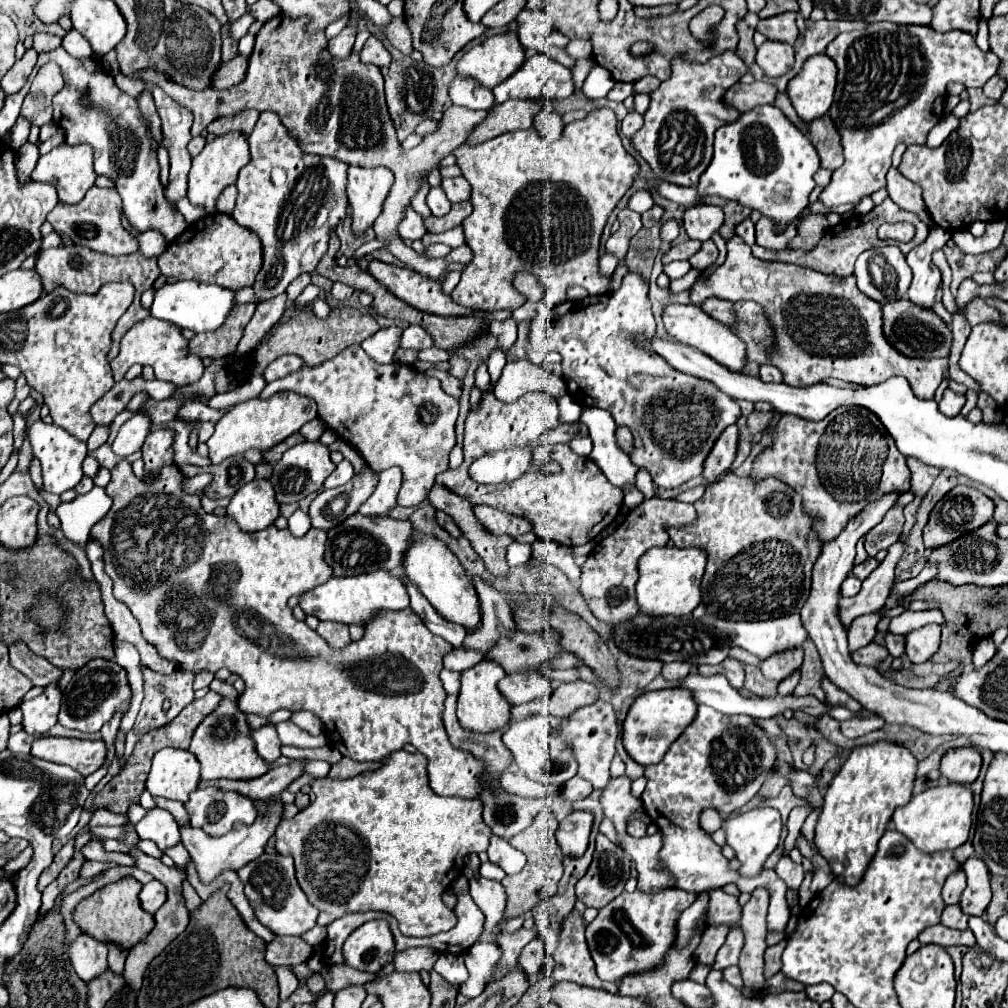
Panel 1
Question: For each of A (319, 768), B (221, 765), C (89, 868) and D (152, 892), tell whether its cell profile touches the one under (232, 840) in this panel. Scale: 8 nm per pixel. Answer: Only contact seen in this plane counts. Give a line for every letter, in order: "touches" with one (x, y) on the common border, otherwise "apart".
A: apart
B: apart
C: apart
D: apart

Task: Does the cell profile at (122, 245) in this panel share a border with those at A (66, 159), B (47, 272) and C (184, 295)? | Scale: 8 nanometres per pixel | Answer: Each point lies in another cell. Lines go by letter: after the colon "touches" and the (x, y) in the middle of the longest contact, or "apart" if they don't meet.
A: touches (79, 201)
B: touches (103, 251)
C: apart

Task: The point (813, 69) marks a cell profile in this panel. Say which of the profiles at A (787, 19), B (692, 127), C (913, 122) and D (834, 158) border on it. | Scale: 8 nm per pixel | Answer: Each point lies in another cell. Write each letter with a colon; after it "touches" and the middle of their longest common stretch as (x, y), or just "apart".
A: apart
B: apart
C: touches (835, 81)
D: touches (818, 118)

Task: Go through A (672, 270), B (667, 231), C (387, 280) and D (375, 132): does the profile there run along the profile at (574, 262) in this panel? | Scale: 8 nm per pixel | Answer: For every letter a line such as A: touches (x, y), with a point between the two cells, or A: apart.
A: apart
B: apart
C: touches (459, 303)
D: touches (471, 253)

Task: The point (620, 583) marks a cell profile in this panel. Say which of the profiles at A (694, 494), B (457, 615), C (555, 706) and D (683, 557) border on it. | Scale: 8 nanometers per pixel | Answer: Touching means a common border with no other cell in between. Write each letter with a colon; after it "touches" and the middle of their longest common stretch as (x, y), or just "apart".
A: touches (683, 501)
B: apart
C: apart
D: touches (637, 573)

